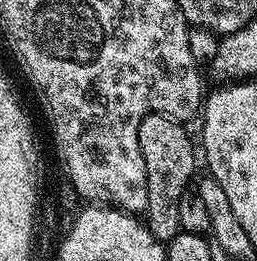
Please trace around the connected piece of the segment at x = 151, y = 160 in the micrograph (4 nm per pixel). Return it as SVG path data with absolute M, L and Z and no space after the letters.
M151 112L138 126L138 146L142 150L142 158L146 162L148 175L148 210L146 223L150 234L161 242L172 240L179 234L178 206L182 203L182 194L190 190L188 184L197 175L198 148L192 145L183 123L158 112Z

